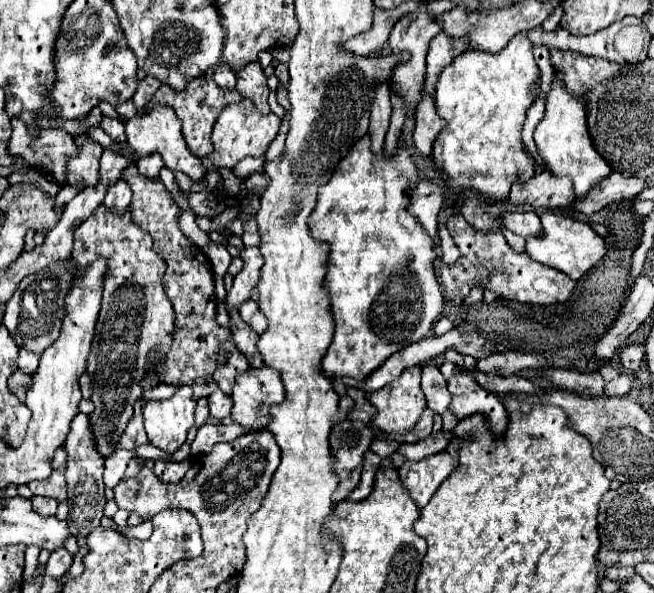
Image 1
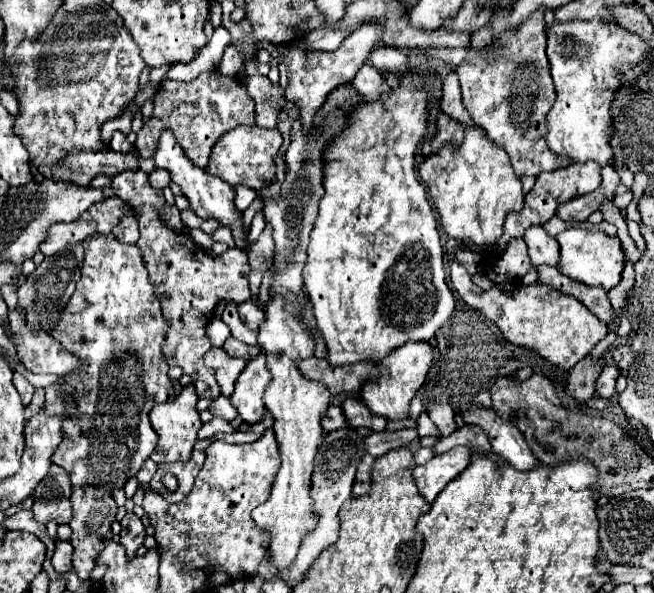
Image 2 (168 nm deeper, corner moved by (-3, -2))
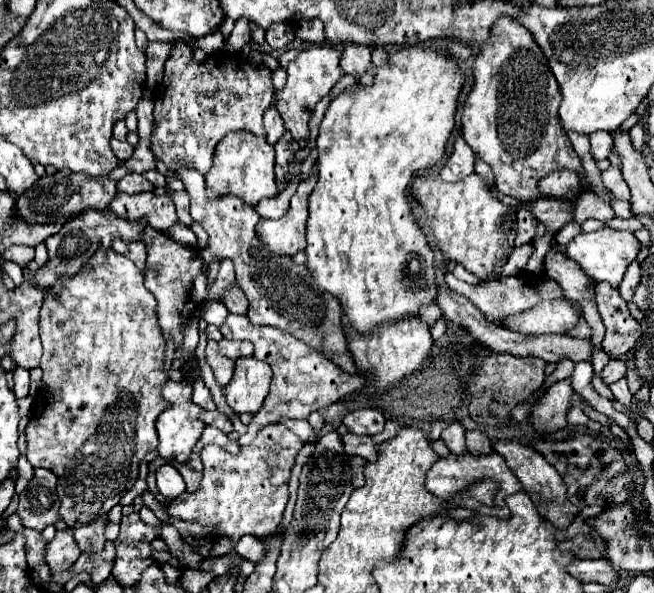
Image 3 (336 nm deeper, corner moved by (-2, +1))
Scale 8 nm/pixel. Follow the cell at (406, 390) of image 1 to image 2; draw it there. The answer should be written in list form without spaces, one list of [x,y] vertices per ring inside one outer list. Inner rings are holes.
[[[409,341],[407,345],[395,349],[395,353],[387,355],[383,361],[379,361],[379,365],[381,365],[379,379],[369,381],[369,383],[363,385],[363,389],[361,389],[363,403],[371,409],[371,413],[375,413],[379,417],[385,417],[389,421],[409,419],[411,399],[415,397],[417,389],[425,383],[431,361],[433,361],[433,349],[425,341],[417,341],[417,343]]]

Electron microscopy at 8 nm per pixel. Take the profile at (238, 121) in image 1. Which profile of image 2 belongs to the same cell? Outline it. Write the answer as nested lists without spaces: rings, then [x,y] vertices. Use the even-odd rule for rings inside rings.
[[[237,125],[235,129],[227,131],[219,141],[215,143],[211,151],[211,159],[207,165],[207,173],[221,177],[229,185],[247,185],[251,189],[263,189],[269,185],[269,181],[275,177],[275,163],[273,157],[277,155],[279,147],[283,143],[283,137],[279,129],[263,129],[259,125]]]

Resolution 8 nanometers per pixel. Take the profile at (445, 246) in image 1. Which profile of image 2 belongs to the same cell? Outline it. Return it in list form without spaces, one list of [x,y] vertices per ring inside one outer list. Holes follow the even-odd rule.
[[[459,261],[451,263],[449,277],[461,299],[469,307],[493,319],[497,327],[505,333],[507,341],[533,347],[545,359],[565,369],[571,369],[577,361],[589,355],[591,349],[607,335],[607,325],[591,315],[591,311],[587,311],[581,301],[571,295],[561,295],[551,287],[547,289],[547,285],[523,285],[515,291],[515,295],[505,295],[497,285],[489,291],[483,291],[471,281],[469,271]]]

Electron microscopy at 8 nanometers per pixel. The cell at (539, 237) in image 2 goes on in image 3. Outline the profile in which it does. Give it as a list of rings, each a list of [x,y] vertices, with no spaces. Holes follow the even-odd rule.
[[[548,250],[544,258],[544,266],[546,266],[546,274],[560,284],[566,300],[582,308],[584,318],[592,330],[590,346],[594,346],[594,354],[590,362],[594,366],[594,372],[600,374],[606,362],[610,360],[610,356],[600,346],[604,338],[604,324],[600,320],[598,308],[594,306],[594,292],[590,292],[590,286],[594,286],[594,280],[588,274],[584,274],[584,270],[574,260],[566,258],[564,254],[558,254],[556,250]]]

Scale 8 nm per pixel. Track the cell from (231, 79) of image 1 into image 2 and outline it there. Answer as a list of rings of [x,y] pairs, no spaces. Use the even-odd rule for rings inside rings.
[[[227,45],[221,65],[219,65],[219,71],[223,75],[237,75],[241,71],[241,67],[243,67],[243,55],[233,45]]]

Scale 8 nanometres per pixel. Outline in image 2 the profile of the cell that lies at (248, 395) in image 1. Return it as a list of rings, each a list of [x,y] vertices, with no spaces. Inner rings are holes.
[[[265,355],[255,357],[247,363],[239,381],[235,383],[235,391],[231,395],[231,403],[237,407],[241,419],[249,425],[259,423],[265,413],[263,393],[271,383],[271,373],[265,365]]]

